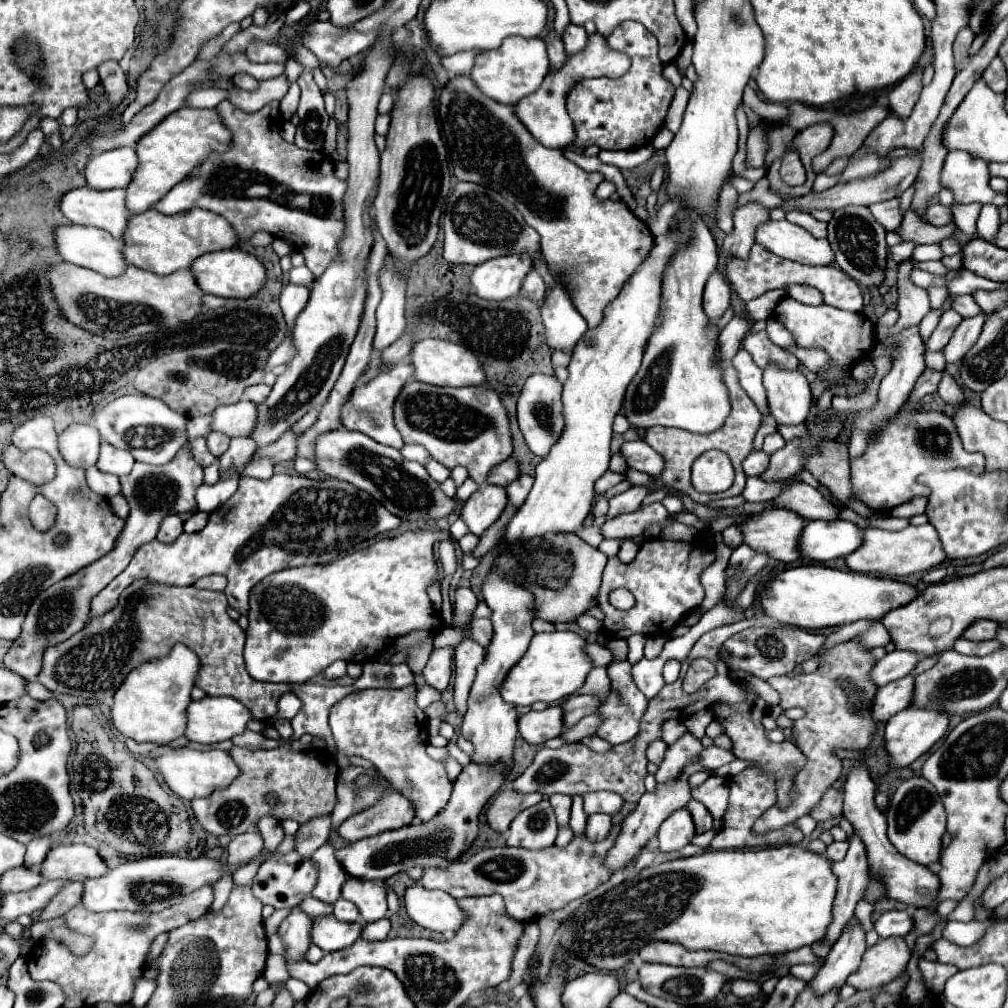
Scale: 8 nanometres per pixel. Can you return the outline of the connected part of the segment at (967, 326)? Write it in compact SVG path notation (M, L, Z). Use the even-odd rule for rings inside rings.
M980 313L976 317L962 319L962 323L952 333L952 337L948 341L948 347L944 347L946 363L960 363L960 359L966 355L966 351L976 343L976 339L978 339L978 335L982 331L984 319L986 319L984 313Z

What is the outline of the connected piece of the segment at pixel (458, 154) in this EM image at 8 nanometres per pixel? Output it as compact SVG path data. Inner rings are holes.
M452 77L442 89L438 113L444 121L442 131L450 147L454 177L458 181L484 183L484 187L500 191L500 195L516 205L526 223L540 233L542 255L548 267L556 267L556 271L564 269L564 279L568 279L568 287L572 287L576 309L582 313L588 327L592 329L600 325L604 307L616 299L622 283L632 275L632 271L636 271L638 263L642 263L644 255L648 255L652 249L654 237L646 223L640 221L622 201L598 201L594 197L594 189L600 181L604 181L602 173L588 173L576 163L568 161L560 149L548 149L542 143L536 143L536 139L532 139L532 135L520 127L520 121L512 115L512 107L504 107L494 99L484 97L472 79Z

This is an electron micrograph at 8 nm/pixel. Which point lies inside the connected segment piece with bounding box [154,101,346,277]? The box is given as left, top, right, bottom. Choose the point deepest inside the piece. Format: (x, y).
(263, 183)

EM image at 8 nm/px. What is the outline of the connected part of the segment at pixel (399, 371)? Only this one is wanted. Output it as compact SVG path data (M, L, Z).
M400 363L398 367L394 367L388 373L378 373L372 381L354 387L354 391L350 393L350 397L346 399L344 407L342 407L342 415L340 421L346 429L356 429L356 431L364 431L368 437L396 447L400 449L404 445L404 441L400 439L400 433L394 427L394 419L392 419L392 401L396 399L396 395L400 393L400 387L404 383L412 381L412 365L410 363Z

